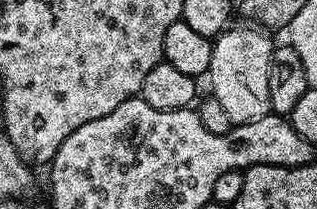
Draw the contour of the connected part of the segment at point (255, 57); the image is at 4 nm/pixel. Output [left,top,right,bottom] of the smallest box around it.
[208,25,276,125]

